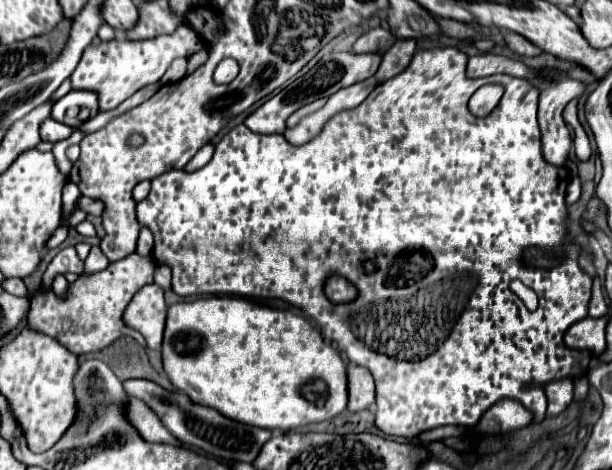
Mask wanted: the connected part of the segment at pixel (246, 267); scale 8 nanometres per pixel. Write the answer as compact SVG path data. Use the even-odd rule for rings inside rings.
M437 47L437 49L421 49L421 51L417 51L415 57L413 57L413 61L409 63L409 67L407 67L403 73L399 73L399 75L387 79L385 83L377 85L377 87L373 89L373 93L371 93L359 107L349 109L349 111L341 111L341 113L337 113L335 117L331 117L331 119L325 123L323 131L321 131L315 139L311 139L309 143L305 143L305 145L301 145L301 147L291 145L283 135L259 135L259 133L253 133L251 129L247 129L245 125L237 125L235 129L231 129L231 131L221 139L221 143L215 145L215 153L213 153L211 161L209 161L203 169L193 171L193 173L169 171L169 173L159 175L155 181L151 181L151 193L149 193L149 197L147 197L145 201L137 203L137 219L139 219L139 223L145 225L145 227L149 227L149 229L153 231L153 235L155 235L155 247L153 247L153 259L155 259L155 263L167 263L167 265L171 265L171 269L175 271L175 279L171 281L171 287L175 285L175 293L177 293L177 295L187 297L187 295L203 295L203 293L211 293L211 295L223 293L223 295L241 295L241 297L283 299L283 301L287 301L287 303L299 307L305 315L309 315L309 317L321 327L321 331L323 331L323 335L325 335L327 339L337 341L339 351L345 353L347 359L351 359L351 363L363 365L363 367L371 369L371 373L373 373L373 377L375 377L375 385L377 385L377 413L375 413L375 425L377 425L377 429L379 429L381 433L393 435L393 437L407 437L407 439L413 439L413 437L421 435L423 431L429 431L429 429L435 429L435 427L441 427L441 425L461 425L461 427L471 429L471 427L475 427L475 425L479 423L479 419L483 417L483 413L485 413L493 403L497 403L499 399L505 399L505 397L517 399L523 407L527 407L527 409L534 414L532 423L540 423L545 418L547 410L547 397L545 397L541 385L547 383L547 381L563 379L565 375L581 375L583 369L587 369L587 365L589 365L589 361L591 361L591 353L589 353L589 351L585 351L585 349L583 349L583 351L579 351L579 349L569 349L569 347L565 345L565 341L563 341L567 329L569 329L573 323L577 323L577 321L581 321L581 319L587 317L587 309L589 309L589 301L591 301L591 277L579 269L579 265L577 265L577 255L569 255L569 259L567 259L563 265L555 267L555 269L531 269L531 267L527 267L527 265L521 261L521 255L523 255L523 251L525 251L527 247L553 249L553 247L557 247L557 245L567 245L567 241L565 241L565 219L567 219L565 201L567 205L571 205L579 200L580 179L578 176L575 176L569 183L569 171L567 171L565 167L555 167L555 165L547 163L547 161L543 159L543 155L541 155L541 133L539 133L539 127L537 127L537 101L539 101L539 91L537 91L529 81L517 79L517 77L511 77L511 75L489 75L489 77L483 77L483 79L469 79L469 77L465 75L465 57L467 57L467 55L465 55L463 51L459 51L457 47ZM487 83L499 83L499 85L503 85L503 87L505 87L504 95L501 97L497 107L491 111L489 117L477 119L477 117L473 117L473 115L469 113L467 101L469 101L469 97L471 97L479 87L483 87L483 85L487 85ZM331 275L345 277L349 283L353 283L353 285L357 287L357 293L359 293L357 299L353 299L353 301L349 301L349 303L333 305L333 303L327 299L325 291L323 291L323 285L325 285L327 277L331 277ZM513 279L523 281L527 287L531 287L531 289L537 293L537 297L539 297L539 307L537 307L535 311L527 311L527 307L523 305L523 301L521 301L517 295L513 295L513 291L509 289L509 281L513 281ZM417 293L421 293L421 303L411 303L411 299L413 299Z

